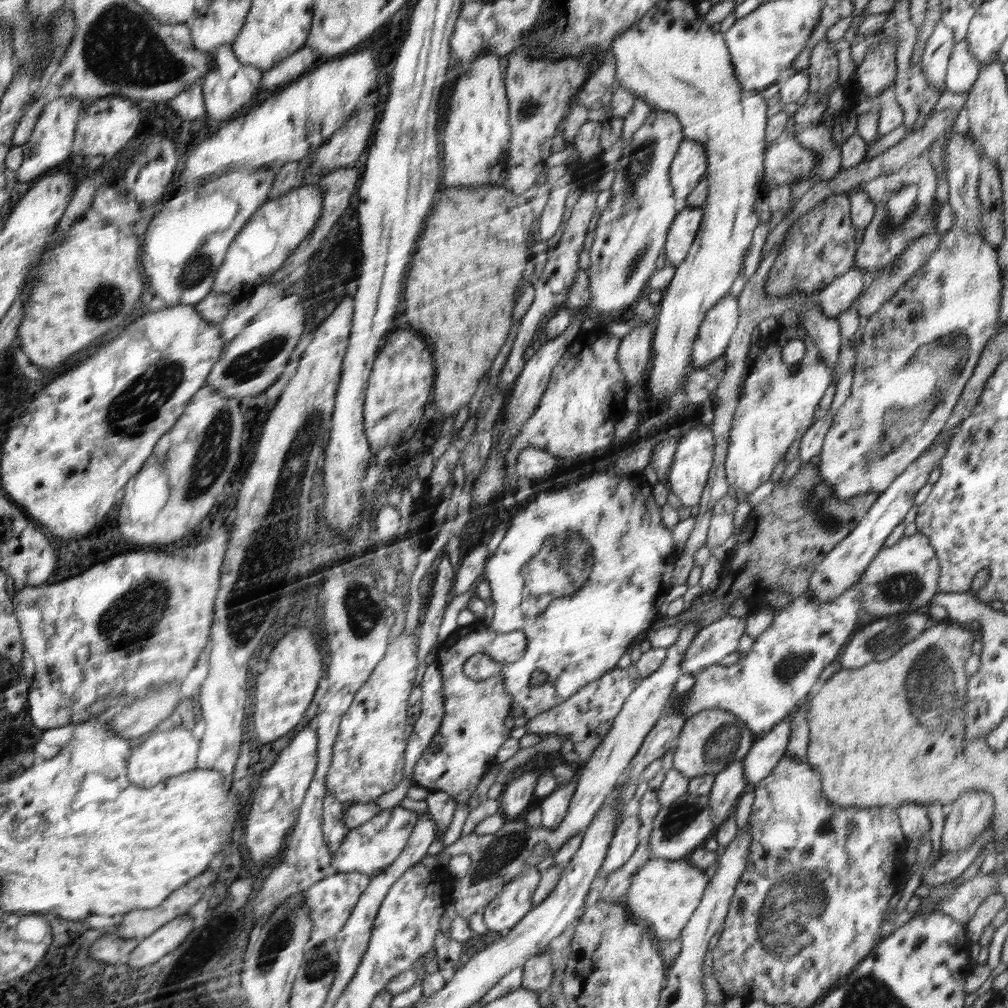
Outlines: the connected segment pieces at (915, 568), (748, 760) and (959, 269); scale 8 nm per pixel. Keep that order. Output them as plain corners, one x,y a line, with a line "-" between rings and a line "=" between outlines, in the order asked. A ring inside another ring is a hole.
912,531
890,547
883,547
860,578
863,612
880,617
911,613
931,602
937,593
940,566
928,536
=
785,717
770,732
767,732
753,745
743,758
744,776
746,784
756,785
764,780
773,768
786,755
786,747
791,735
791,720
=
951,228
939,242
938,248
930,255
924,266
921,266
915,275
907,280
893,295
888,302
874,314
869,316
868,322
864,328
884,328
882,336
878,338
878,342
874,340
872,344
872,352
868,352
868,334
870,330
863,332
863,341
856,356
856,362
852,368
853,380
850,395
836,414
833,414
832,424
823,440
822,450
819,462
819,477
827,484
833,492
833,496
844,503
850,501
853,496
868,492
881,493
886,490
892,481
899,477
939,436
941,430
945,427
948,417
952,414
964,387
970,377
973,375
974,369
978,364
980,355
987,345
987,342
996,332
999,323
1000,298
1003,290
1003,272
997,261
997,249
990,246
982,236
966,233
962,229

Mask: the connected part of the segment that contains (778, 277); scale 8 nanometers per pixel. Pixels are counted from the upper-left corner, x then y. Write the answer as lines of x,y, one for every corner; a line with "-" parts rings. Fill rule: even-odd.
848,192
829,196
817,202
791,225
784,248
779,248
774,264
768,267
765,291
776,298
786,295
788,287
806,293
820,292
833,280
846,274
855,264
856,238
851,221

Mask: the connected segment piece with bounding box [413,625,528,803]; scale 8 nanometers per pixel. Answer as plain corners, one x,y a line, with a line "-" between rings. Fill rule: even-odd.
466,625
466,628
456,626
449,637
440,640
434,662
439,664
442,677
444,718
442,718
434,738
430,741
429,746
422,753
420,760
418,760
414,767
413,784
427,789
429,792
441,791
450,794
457,803
469,802
468,798
474,794
480,778
490,770
490,766
497,764
496,752
500,750
502,742
508,740
508,736
510,736
510,732
504,726
504,720
512,712
513,700
511,693
504,690
504,686
496,688
498,684
505,683
504,678
494,675
487,679
472,679
463,672
463,668
473,655
477,655
480,652
484,652
492,657
494,662
512,664
524,656
527,644
527,636
524,631
499,633
494,632
490,628
487,630
472,630
472,626
468,628
468,625

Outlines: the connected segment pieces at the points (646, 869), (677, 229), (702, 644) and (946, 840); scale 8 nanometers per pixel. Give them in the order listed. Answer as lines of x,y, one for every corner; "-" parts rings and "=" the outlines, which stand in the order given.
651,858
633,876
625,894
627,908
637,922
651,928
657,940
676,940
698,908
708,883
709,878
703,873
703,869
689,861
=
680,205
665,242
666,264
677,267
686,258
702,219
701,207
=
731,615
721,616
718,620
703,626
692,644
686,649
680,672
697,675
703,668
721,662
726,656
735,652
740,638
745,633
746,621
=
969,791
947,807
941,837
942,852
968,848
993,818
995,802
985,791

